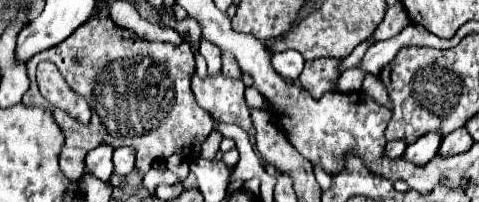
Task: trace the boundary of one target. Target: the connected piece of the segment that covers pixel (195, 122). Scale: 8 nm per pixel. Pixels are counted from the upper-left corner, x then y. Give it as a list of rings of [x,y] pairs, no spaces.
[[[95,16],[65,42],[27,60],[31,86],[23,96],[23,104],[47,108],[47,102],[39,94],[35,82],[35,68],[41,60],[53,62],[73,92],[83,94],[91,104],[93,114],[89,124],[81,124],[63,110],[53,108],[53,116],[65,132],[65,146],[59,162],[65,176],[71,180],[81,178],[85,154],[99,144],[135,148],[137,170],[141,174],[149,172],[151,162],[165,160],[171,154],[179,154],[185,162],[193,162],[201,156],[203,140],[215,128],[213,118],[197,104],[191,92],[191,72],[195,70],[195,60],[187,42],[181,42],[179,46],[149,42],[135,32],[117,26],[111,18]]]

